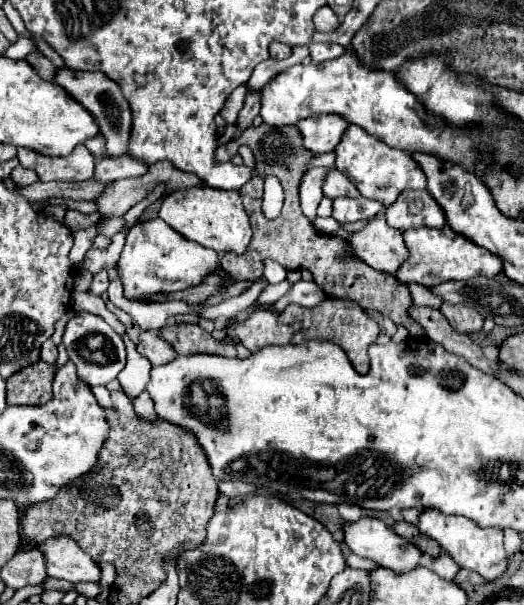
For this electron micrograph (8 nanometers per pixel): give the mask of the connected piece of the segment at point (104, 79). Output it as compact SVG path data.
M69 67L57 69L55 83L61 85L67 93L71 93L83 107L87 107L93 113L93 117L97 119L101 127L101 135L107 139L107 155L109 157L123 155L127 151L127 141L129 141L129 131L131 131L131 109L119 85L103 73L91 73L91 71L83 73L83 71L73 71Z

